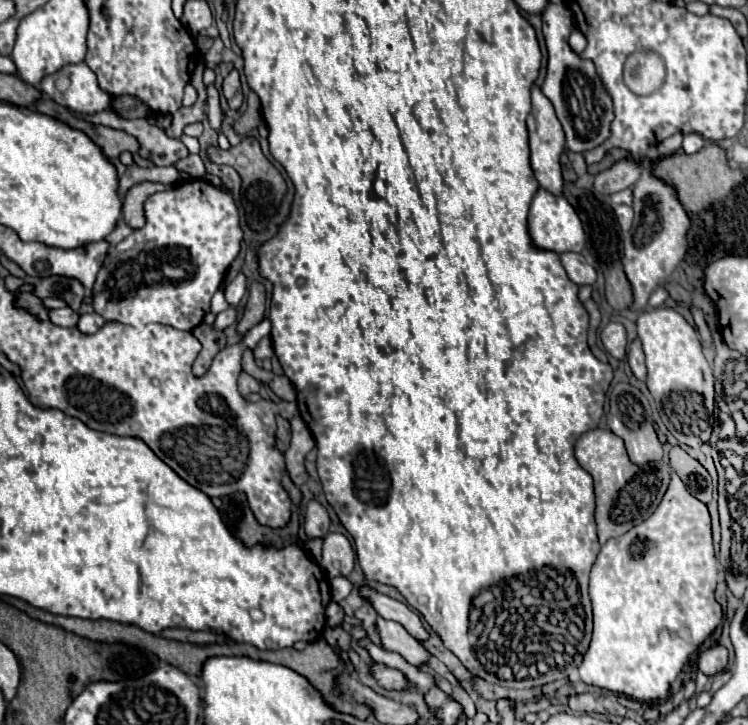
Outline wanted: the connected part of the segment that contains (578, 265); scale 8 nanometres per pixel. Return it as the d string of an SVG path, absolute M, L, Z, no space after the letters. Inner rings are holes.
M562 253L560 261L562 261L562 267L566 269L570 281L574 281L578 287L594 285L596 271L592 265L586 263L586 259L580 253Z

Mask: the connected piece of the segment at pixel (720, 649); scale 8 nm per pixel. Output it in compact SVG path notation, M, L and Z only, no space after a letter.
M712 645L698 657L698 667L704 675L720 675L728 667L728 649L724 645Z

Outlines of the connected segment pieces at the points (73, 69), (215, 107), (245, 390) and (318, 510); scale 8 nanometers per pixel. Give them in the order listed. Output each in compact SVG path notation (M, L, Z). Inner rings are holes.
M86 63L62 67L58 73L44 77L40 87L58 105L64 105L72 111L88 113L88 115L108 109L108 103L112 99L108 93L104 93L98 87L96 75ZM62 77L70 79L70 87L66 91L58 91L58 87L56 87L56 81L62 79Z
M213 84L207 87L207 118L210 127L220 129L222 125L222 111L220 111L220 99L218 99L218 91Z
M240 373L240 377L238 377L238 389L240 389L240 393L246 397L246 395L250 395L250 393L256 393L258 389L260 389L260 383L254 379L254 377L250 377L248 373Z
M310 501L306 505L306 523L304 523L306 535L310 539L312 537L326 537L328 527L330 527L330 517L328 517L326 507L318 501Z

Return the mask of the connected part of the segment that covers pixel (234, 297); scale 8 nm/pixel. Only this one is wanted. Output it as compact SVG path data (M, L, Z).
M242 273L236 275L234 281L230 281L226 287L224 287L224 295L226 295L226 301L230 307L238 307L242 295L246 293L246 277Z

